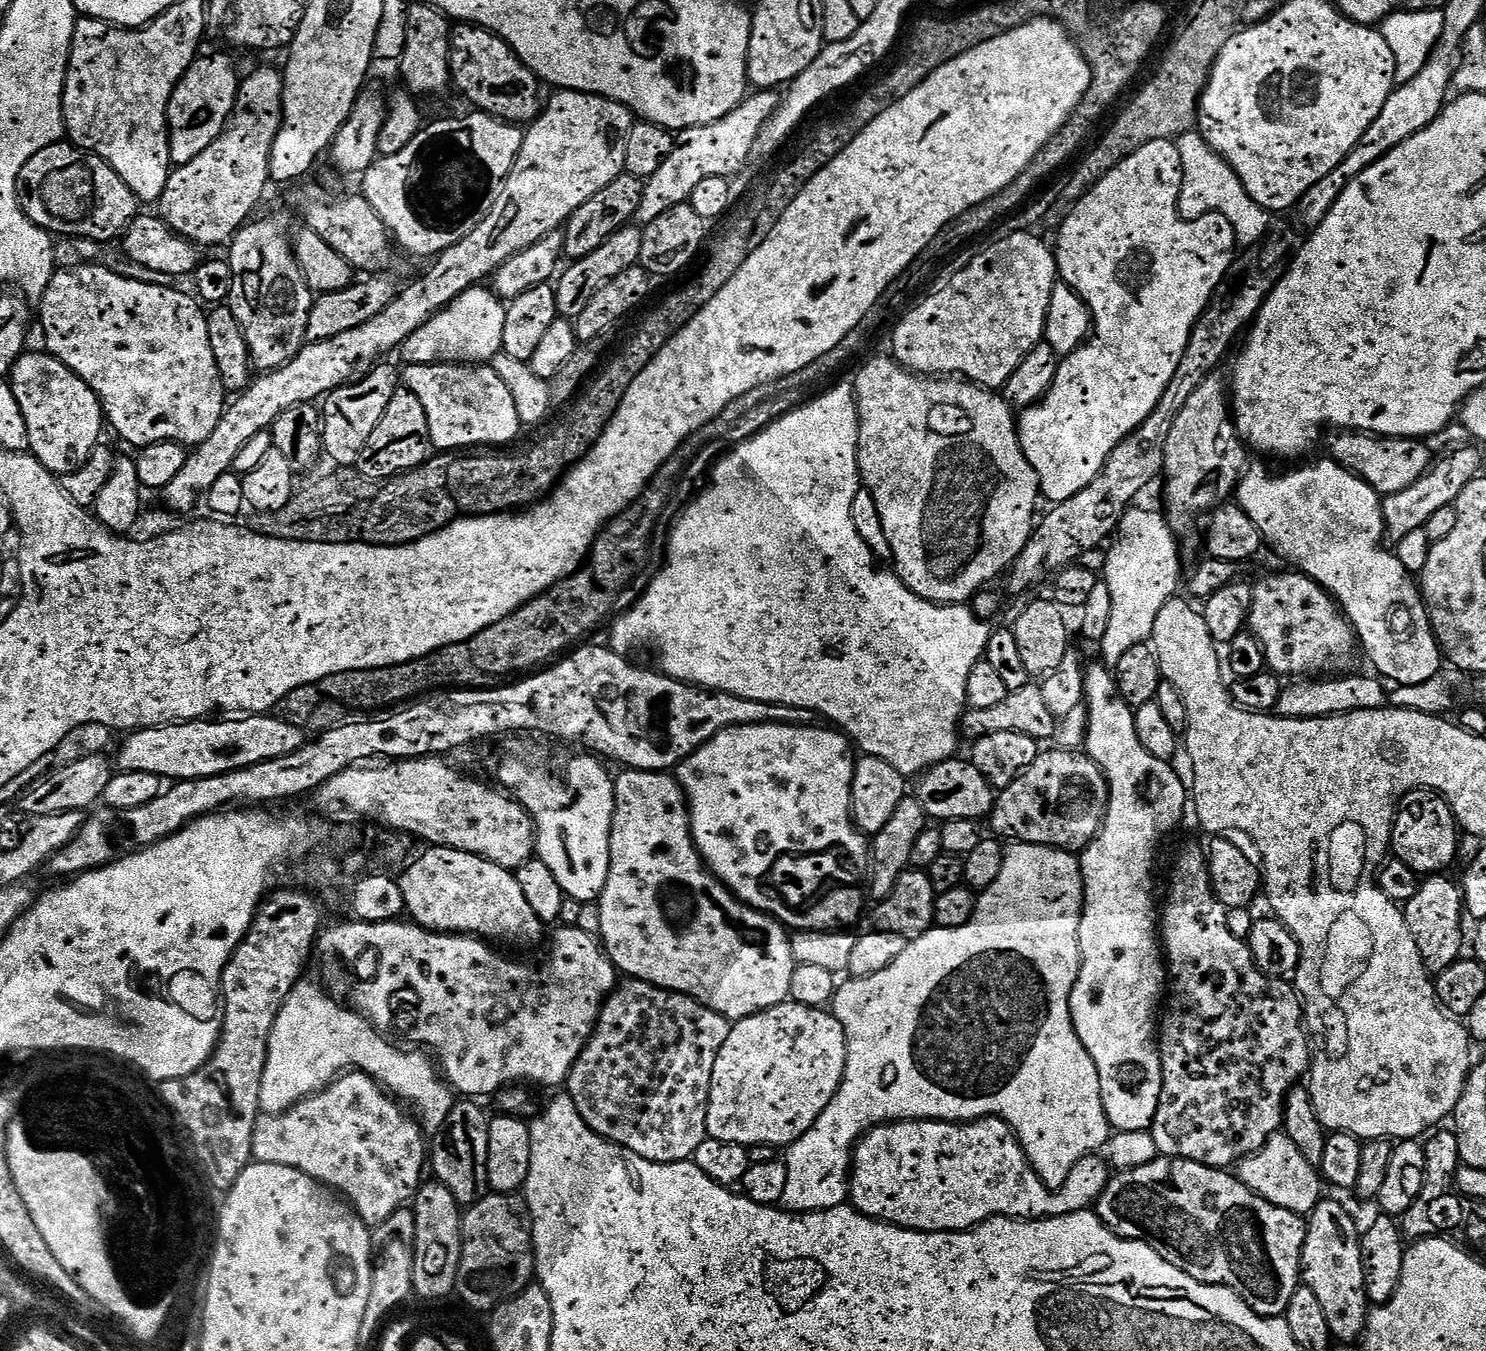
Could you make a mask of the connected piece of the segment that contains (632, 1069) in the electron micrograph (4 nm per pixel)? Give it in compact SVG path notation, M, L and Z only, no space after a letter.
M621 979L608 995L608 999L604 1001L604 1005L600 1007L600 1017L596 1020L596 1028L593 1029L592 1036L584 1043L582 1054L578 1054L570 1070L566 1095L574 1102L578 1114L582 1114L586 1126L590 1126L594 1134L598 1134L611 1144L617 1144L619 1148L630 1150L655 1164L673 1164L683 1160L692 1160L698 1146L702 1146L702 1142L709 1139L708 1103L714 1078L714 1062L718 1062L718 1050L722 1050L722 1042L726 1042L731 1029L732 1024L724 1016L719 1016L714 1010L710 1010L694 998L683 996L681 992L672 992L656 984L647 984L645 980Z

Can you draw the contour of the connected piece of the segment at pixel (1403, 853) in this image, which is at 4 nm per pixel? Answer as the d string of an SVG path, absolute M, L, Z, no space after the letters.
M1417 790L1407 792L1396 807L1396 817L1392 823L1391 855L1406 862L1415 872L1421 874L1440 874L1456 860L1460 848L1460 836L1456 816L1452 807L1436 790Z

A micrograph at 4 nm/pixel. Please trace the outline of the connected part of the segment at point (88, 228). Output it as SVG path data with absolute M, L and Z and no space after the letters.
M71 142L51 144L46 146L46 150L38 150L38 154L34 154L34 158L30 158L18 174L16 197L26 218L56 238L81 236L84 239L115 241L138 214L138 201L130 186L126 186L126 182L122 182L122 178L118 178L118 174L102 158Z

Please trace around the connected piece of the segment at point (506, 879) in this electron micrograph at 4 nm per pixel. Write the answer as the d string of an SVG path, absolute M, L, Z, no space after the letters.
M428 846L423 850L425 852L416 861L413 859L398 876L405 913L420 927L431 932L487 938L492 942L539 942L540 935L546 932L545 925L540 923L538 914L534 914L530 902L522 895L522 886L518 886L513 869L453 848Z

